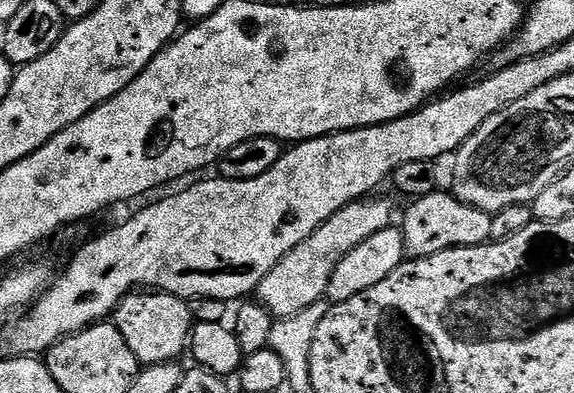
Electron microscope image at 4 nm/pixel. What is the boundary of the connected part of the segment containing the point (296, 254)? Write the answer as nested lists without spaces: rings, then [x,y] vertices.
[[[364,198],[355,200],[349,206],[337,210],[329,222],[317,226],[317,230],[301,246],[293,246],[269,274],[257,289],[258,303],[271,311],[272,317],[282,318],[301,314],[301,310],[313,306],[313,302],[324,299],[329,286],[329,278],[333,278],[333,270],[349,250],[357,250],[365,238],[377,234],[377,230],[385,230],[392,227],[391,204],[387,200],[375,200],[376,198]]]

